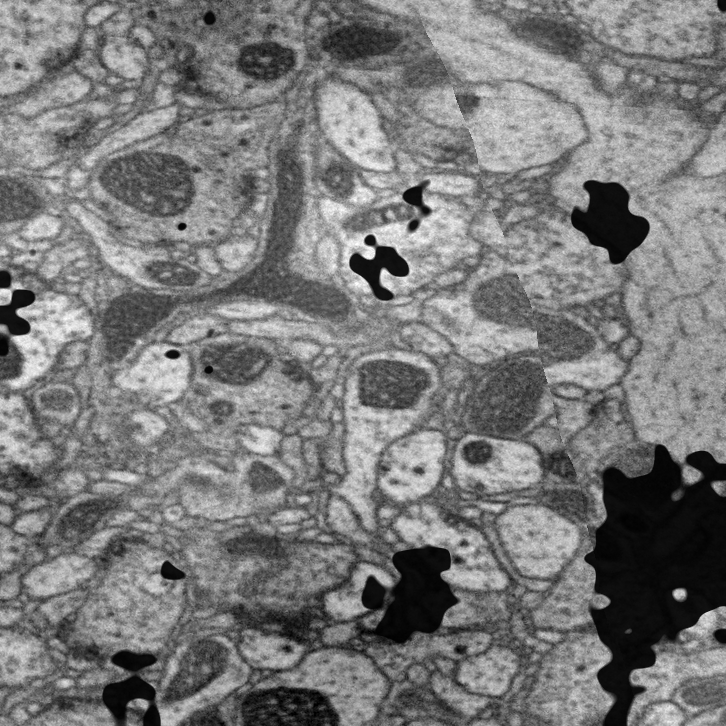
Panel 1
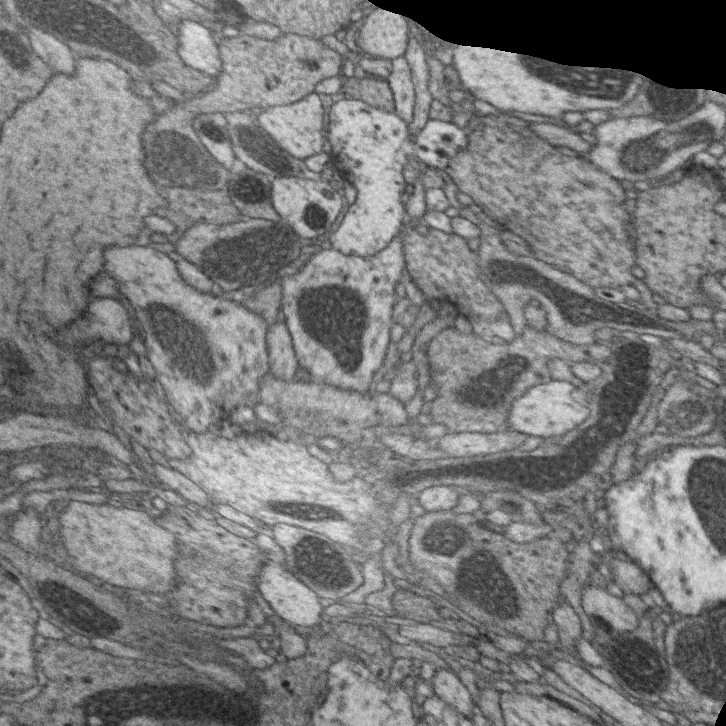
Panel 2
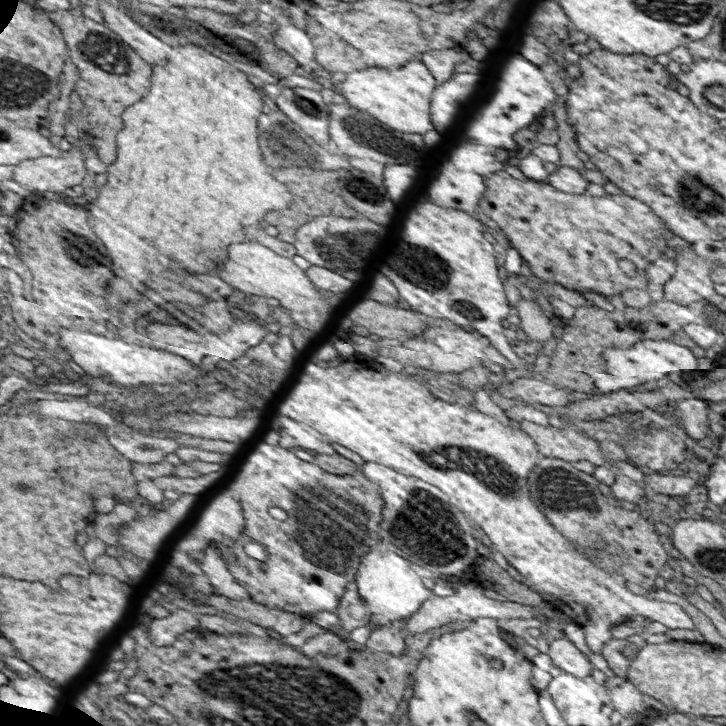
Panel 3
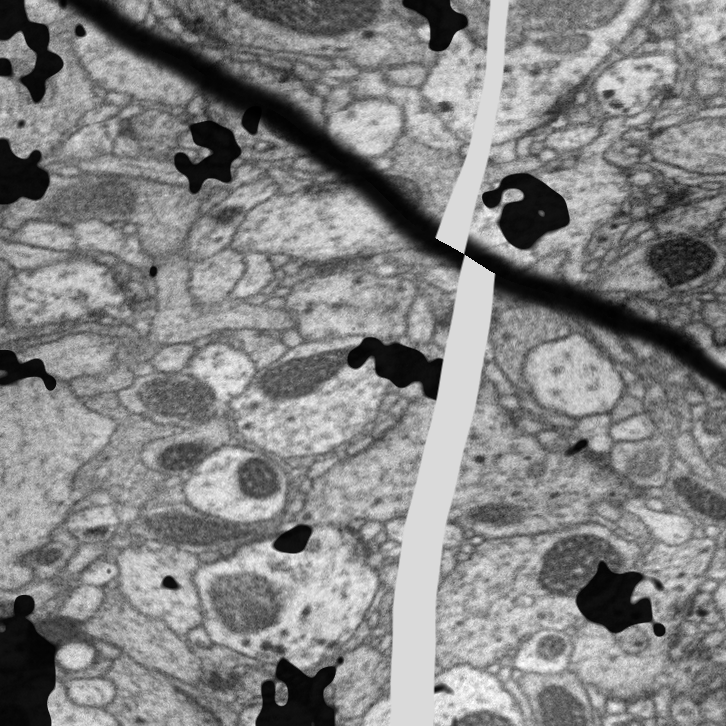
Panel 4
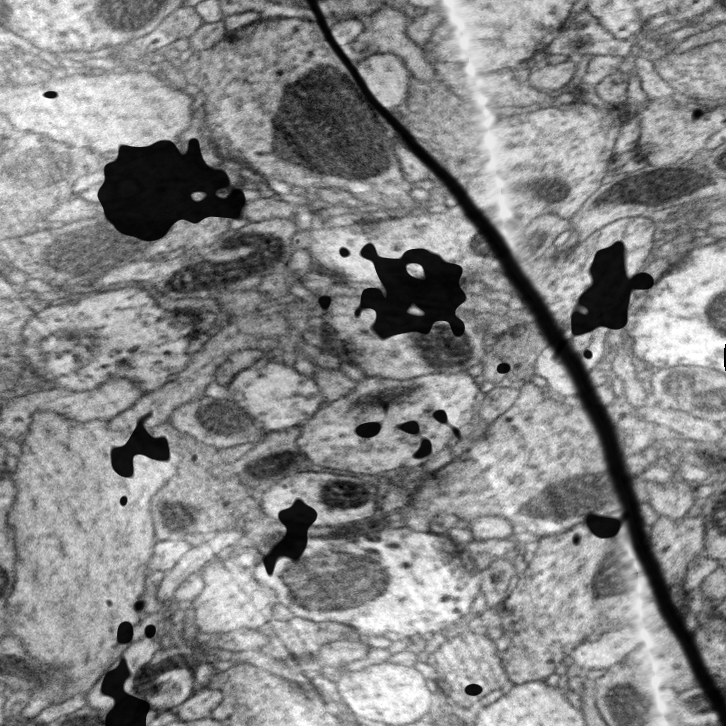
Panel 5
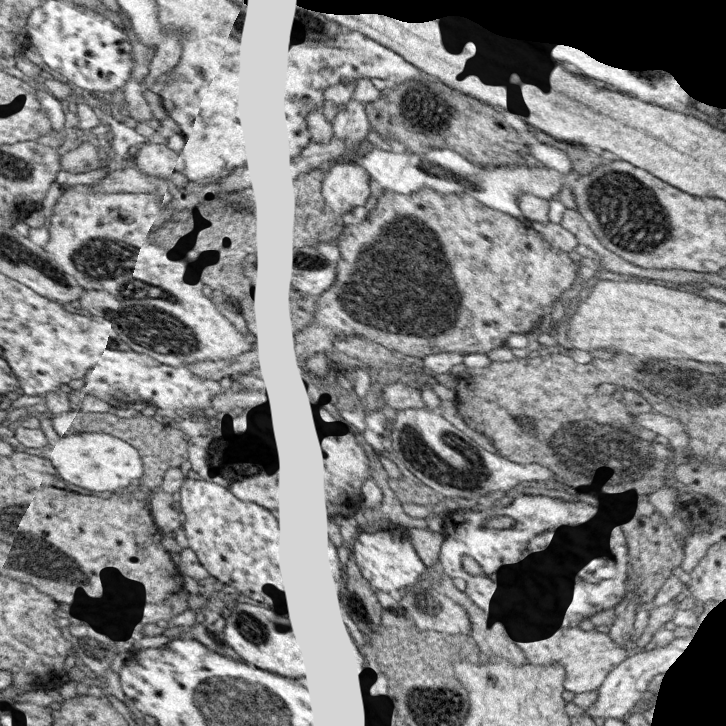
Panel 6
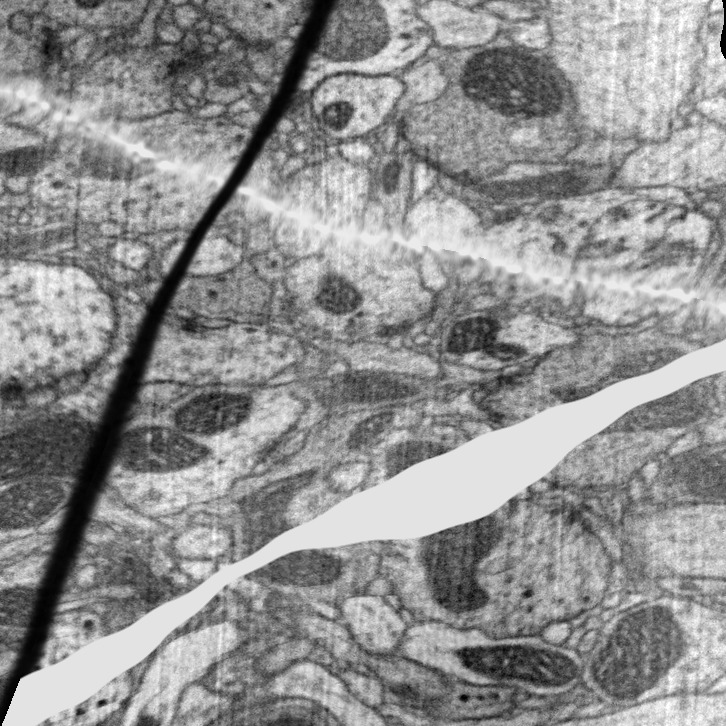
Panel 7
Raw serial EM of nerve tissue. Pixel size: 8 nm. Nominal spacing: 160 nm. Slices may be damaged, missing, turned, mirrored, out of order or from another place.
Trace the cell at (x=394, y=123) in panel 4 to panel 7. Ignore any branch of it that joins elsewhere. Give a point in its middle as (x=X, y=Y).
(x=375, y=623)

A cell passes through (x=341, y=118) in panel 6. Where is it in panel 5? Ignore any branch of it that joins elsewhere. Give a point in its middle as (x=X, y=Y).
(x=385, y=33)

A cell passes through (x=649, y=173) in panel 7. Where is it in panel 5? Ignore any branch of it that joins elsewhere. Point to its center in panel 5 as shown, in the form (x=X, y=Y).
(x=106, y=401)

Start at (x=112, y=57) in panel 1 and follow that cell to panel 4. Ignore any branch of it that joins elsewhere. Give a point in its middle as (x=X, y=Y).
(x=568, y=140)

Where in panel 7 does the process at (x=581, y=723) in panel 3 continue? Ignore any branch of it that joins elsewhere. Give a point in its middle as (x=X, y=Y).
(x=60, y=653)

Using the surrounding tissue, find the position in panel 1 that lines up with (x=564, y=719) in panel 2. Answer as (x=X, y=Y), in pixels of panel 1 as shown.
(x=34, y=113)

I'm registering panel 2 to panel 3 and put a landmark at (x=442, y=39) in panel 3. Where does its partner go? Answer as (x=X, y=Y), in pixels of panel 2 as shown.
(x=327, y=69)

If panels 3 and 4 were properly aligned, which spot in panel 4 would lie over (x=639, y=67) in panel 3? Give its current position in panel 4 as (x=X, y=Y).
(x=479, y=655)

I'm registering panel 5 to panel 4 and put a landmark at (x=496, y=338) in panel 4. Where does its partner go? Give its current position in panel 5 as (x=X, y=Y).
(x=520, y=350)

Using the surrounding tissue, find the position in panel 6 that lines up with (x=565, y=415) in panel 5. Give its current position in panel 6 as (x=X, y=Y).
(x=96, y=504)

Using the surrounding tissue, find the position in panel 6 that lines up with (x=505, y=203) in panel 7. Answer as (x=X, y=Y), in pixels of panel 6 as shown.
(x=446, y=594)

